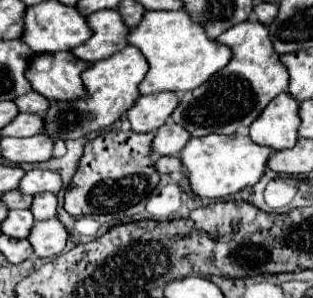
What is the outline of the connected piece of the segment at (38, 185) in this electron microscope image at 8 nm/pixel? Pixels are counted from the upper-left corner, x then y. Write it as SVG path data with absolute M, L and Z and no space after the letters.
M33 168L23 176L23 180L19 184L19 190L25 192L25 194L31 194L31 196L41 194L41 192L57 194L61 190L61 186L63 186L63 180L61 180L61 176L57 172Z

